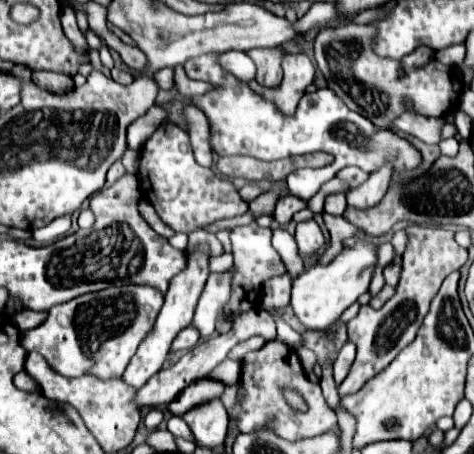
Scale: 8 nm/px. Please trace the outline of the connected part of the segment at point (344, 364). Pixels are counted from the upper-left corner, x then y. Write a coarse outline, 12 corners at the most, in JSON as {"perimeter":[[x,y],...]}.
{"perimeter":[[346,342],[334,362],[334,380],[342,384],[356,356],[356,346]]}

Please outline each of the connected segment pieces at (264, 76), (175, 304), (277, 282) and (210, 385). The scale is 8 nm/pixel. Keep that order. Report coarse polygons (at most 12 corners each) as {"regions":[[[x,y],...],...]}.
{"regions":[[[254,48],[248,56],[258,66],[258,84],[282,82],[278,48]],[[208,244],[186,250],[154,330],[122,380],[146,384],[162,368],[174,336],[192,322],[210,274]],[[288,272],[269,279],[261,290],[261,308],[290,304]],[[208,378],[190,384],[166,408],[172,414],[220,398],[224,386]]]}

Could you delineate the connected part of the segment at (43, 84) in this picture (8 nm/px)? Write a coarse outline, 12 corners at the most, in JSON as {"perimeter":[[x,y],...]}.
{"perimeter":[[34,72],[32,80],[52,94],[74,88],[70,76]]}

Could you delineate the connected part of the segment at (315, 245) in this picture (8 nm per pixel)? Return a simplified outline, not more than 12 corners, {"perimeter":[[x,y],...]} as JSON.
{"perimeter":[[314,218],[298,222],[298,252],[310,260],[326,244]]}

